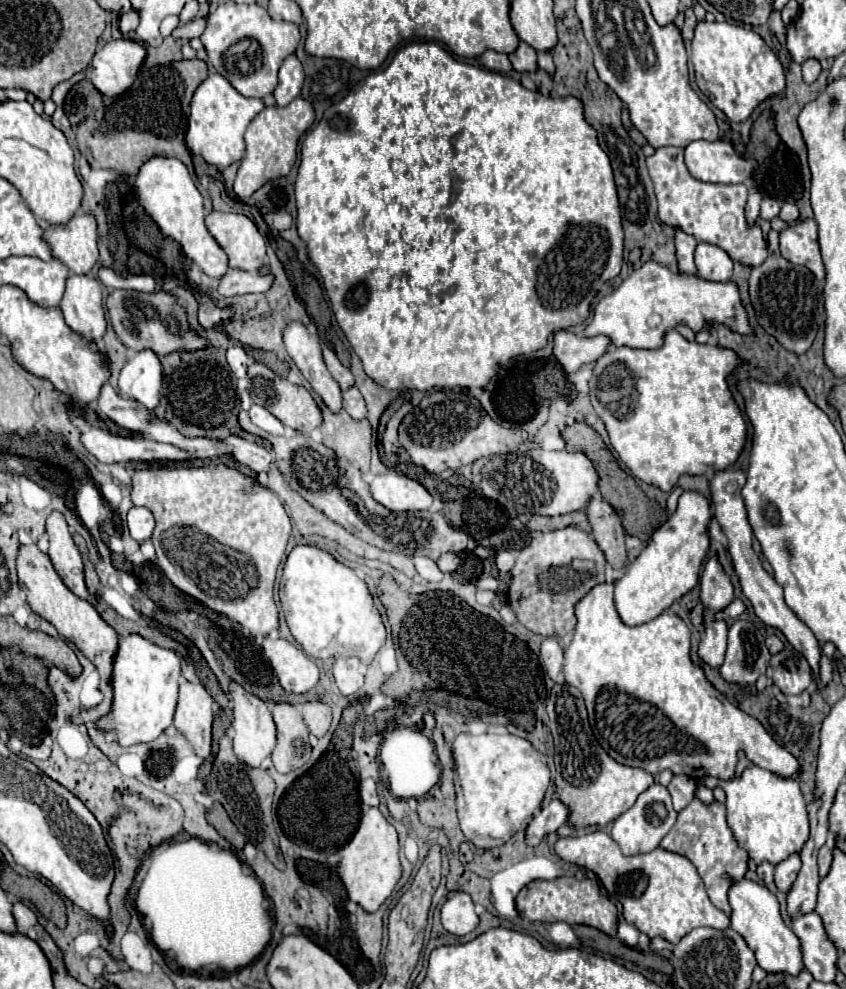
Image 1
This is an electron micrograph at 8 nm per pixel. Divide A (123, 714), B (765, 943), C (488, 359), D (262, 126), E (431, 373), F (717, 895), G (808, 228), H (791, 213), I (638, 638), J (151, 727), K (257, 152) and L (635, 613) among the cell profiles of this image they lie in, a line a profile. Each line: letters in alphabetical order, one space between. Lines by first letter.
A J
B
C E
D K
F
G
H
I
L

